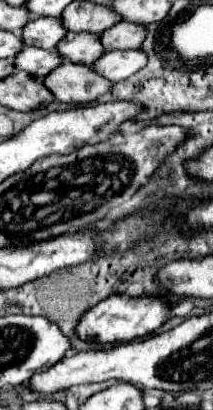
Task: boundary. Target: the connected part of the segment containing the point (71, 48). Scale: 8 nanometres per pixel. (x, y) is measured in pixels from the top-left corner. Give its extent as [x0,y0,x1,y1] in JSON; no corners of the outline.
[56,33,104,65]

